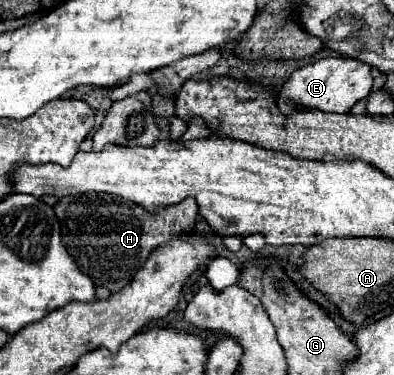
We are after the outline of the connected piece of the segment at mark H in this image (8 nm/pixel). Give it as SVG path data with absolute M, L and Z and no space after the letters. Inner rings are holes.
M78 194L78 196L64 196L54 206L56 216L62 226L62 242L80 266L80 270L92 278L96 286L104 286L110 292L120 292L124 286L130 284L134 274L144 266L146 258L160 246L168 244L172 238L194 232L198 206L194 198L188 198L180 202L178 206L170 206L166 210L160 210L158 214L148 214L144 208L140 208L134 202L128 202L118 196L106 196L106 194Z

